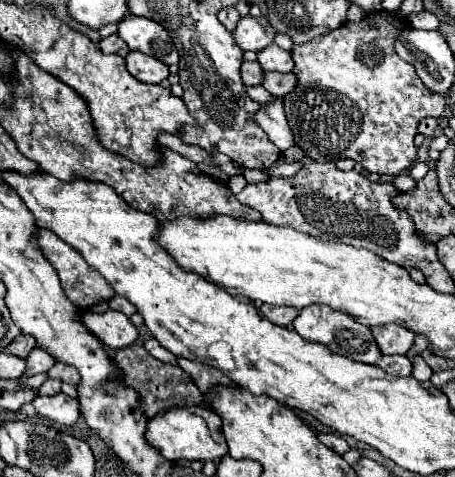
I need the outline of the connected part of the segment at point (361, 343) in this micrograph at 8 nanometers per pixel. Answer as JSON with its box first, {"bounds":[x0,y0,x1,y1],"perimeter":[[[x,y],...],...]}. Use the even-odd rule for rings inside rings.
{"bounds":[294,304,382,364],"perimeter":[[[312,304],[306,306],[304,310],[300,310],[298,318],[294,320],[294,330],[310,342],[320,342],[324,346],[328,346],[334,354],[346,356],[350,360],[356,362],[364,362],[364,364],[376,364],[376,360],[382,356],[382,352],[378,350],[378,344],[370,332],[368,326],[356,322],[352,316],[332,310],[330,306],[322,306],[322,304]]]}

